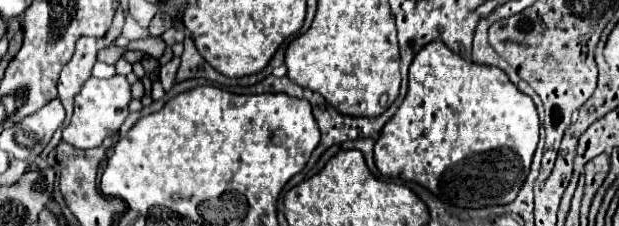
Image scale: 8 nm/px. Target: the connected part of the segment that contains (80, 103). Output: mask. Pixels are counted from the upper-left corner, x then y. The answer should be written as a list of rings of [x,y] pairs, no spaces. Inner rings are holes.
[[[91,76],[81,92],[75,96],[75,112],[71,118],[71,124],[63,130],[63,140],[77,146],[77,148],[97,148],[101,146],[101,142],[115,134],[119,130],[119,126],[123,124],[125,116],[129,114],[127,104],[131,100],[131,86],[127,84],[125,76],[111,76],[107,80],[99,80],[95,76]]]

